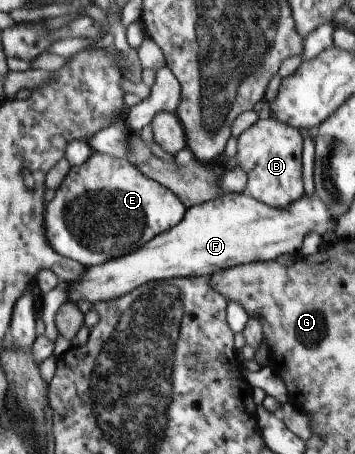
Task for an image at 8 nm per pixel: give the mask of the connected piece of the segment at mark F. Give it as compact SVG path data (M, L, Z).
M245 192L226 193L213 198L201 205L187 207L183 219L178 224L154 238L151 238L142 248L136 252L107 260L97 267L90 267L79 276L77 281L69 284L69 299L76 306L80 300L86 300L90 304L100 301L111 301L135 288L157 280L178 279L184 277L197 277L200 275L212 275L216 271L232 268L248 262L262 262L262 260L274 260L280 254L298 255L306 233L317 232L321 236L325 232L334 232L337 220L333 220L329 207L316 192L310 197L303 194L287 208L275 209L250 197Z

